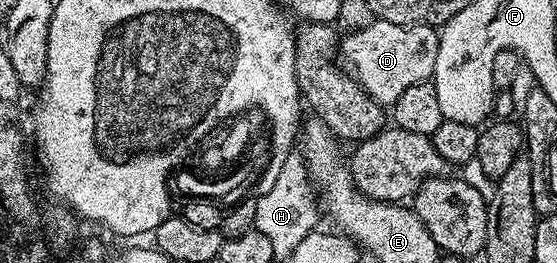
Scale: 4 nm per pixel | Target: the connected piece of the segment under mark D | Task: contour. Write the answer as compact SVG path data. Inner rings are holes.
M374 18L367 29L359 29L346 34L339 43L339 59L346 68L351 69L357 83L382 105L392 105L411 85L419 85L432 80L435 69L435 57L439 53L438 32L427 25L395 25L391 21Z

